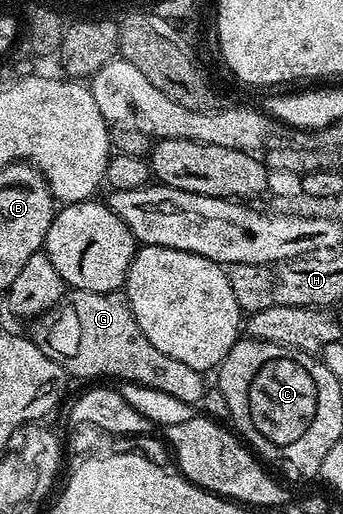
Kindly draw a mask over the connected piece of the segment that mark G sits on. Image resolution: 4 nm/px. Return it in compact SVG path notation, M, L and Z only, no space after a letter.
M65 290L59 303L39 316L31 327L32 342L71 378L73 375L76 379L100 381L103 375L109 375L112 379L141 383L152 391L161 391L168 399L194 405L201 402L205 393L205 376L201 372L182 365L182 361L174 361L174 357L166 357L166 353L158 353L158 349L146 341L146 333L142 333L123 294Z

